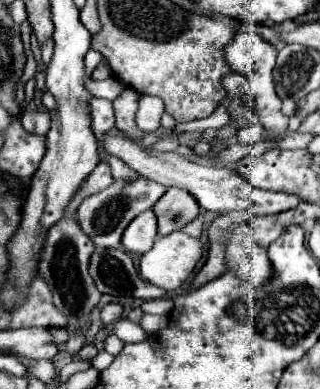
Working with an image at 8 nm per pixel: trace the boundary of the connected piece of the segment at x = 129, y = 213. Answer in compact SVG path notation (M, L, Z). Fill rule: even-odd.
M139 179L139 181L113 181L113 185L109 185L107 189L87 197L79 211L77 211L77 223L81 225L81 229L85 231L85 235L89 235L93 239L93 243L97 247L119 247L121 245L121 235L125 231L125 227L145 209L153 207L159 197L165 193L167 189L161 187L155 181L149 179Z

